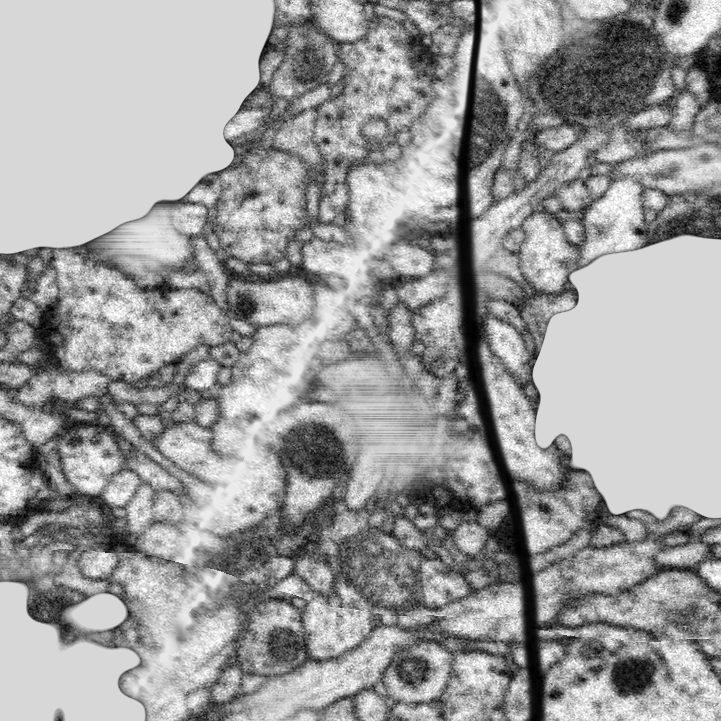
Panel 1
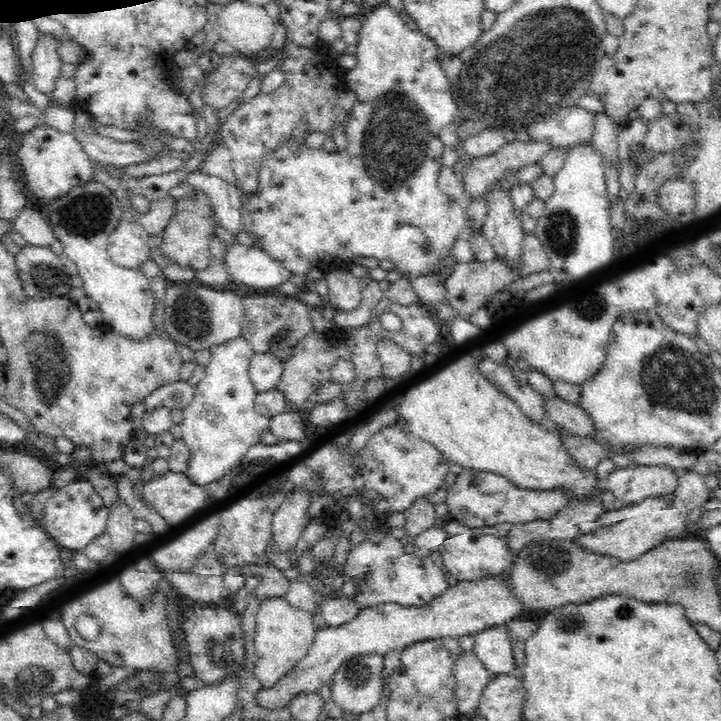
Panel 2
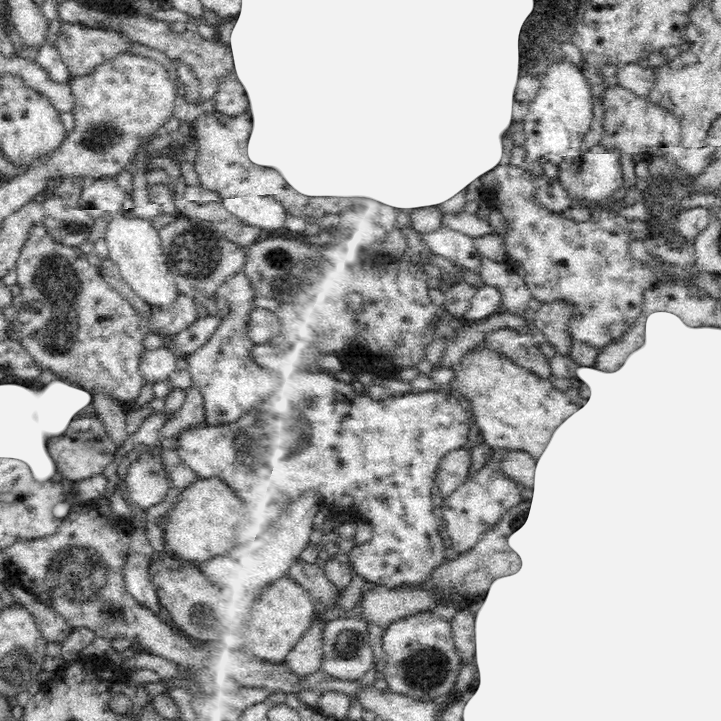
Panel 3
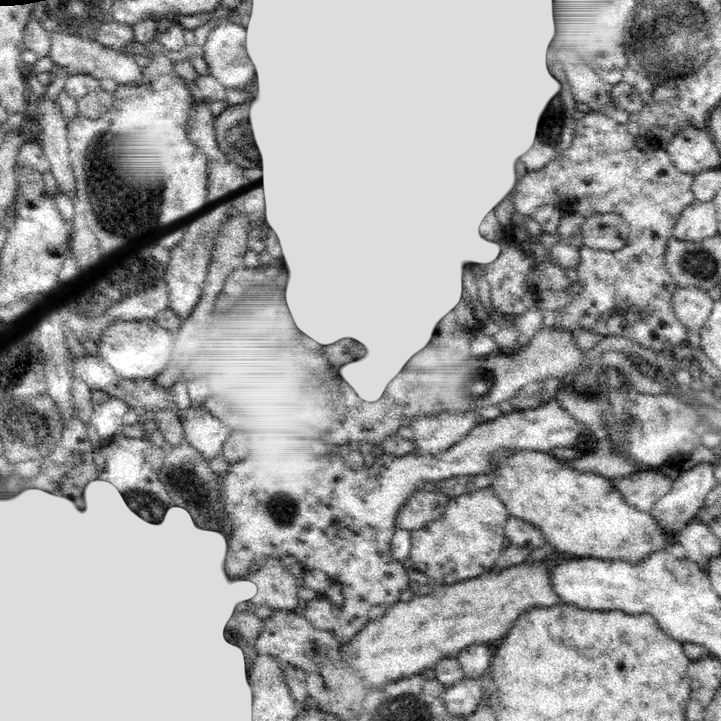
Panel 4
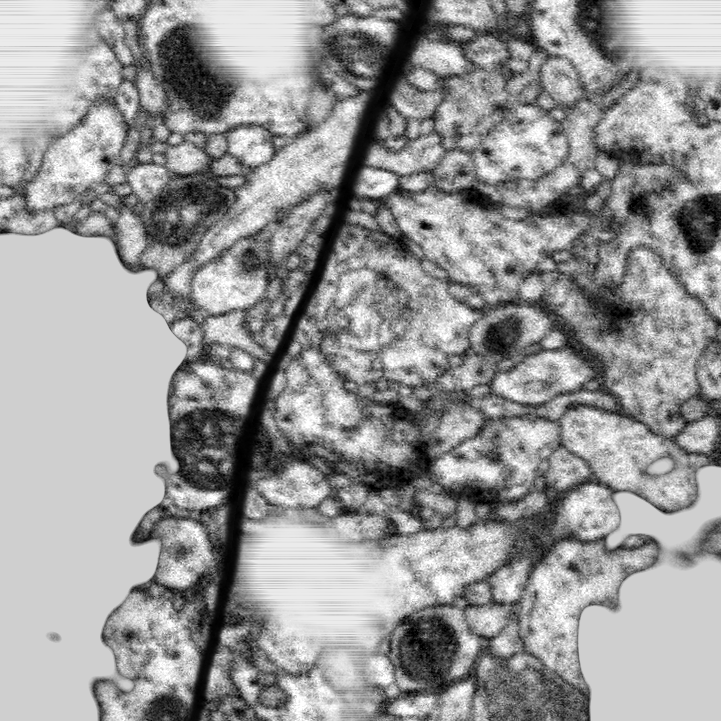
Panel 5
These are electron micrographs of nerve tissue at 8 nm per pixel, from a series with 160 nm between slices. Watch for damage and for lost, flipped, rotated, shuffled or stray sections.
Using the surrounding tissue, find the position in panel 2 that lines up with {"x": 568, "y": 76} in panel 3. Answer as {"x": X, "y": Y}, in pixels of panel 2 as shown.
{"x": 586, "y": 124}

